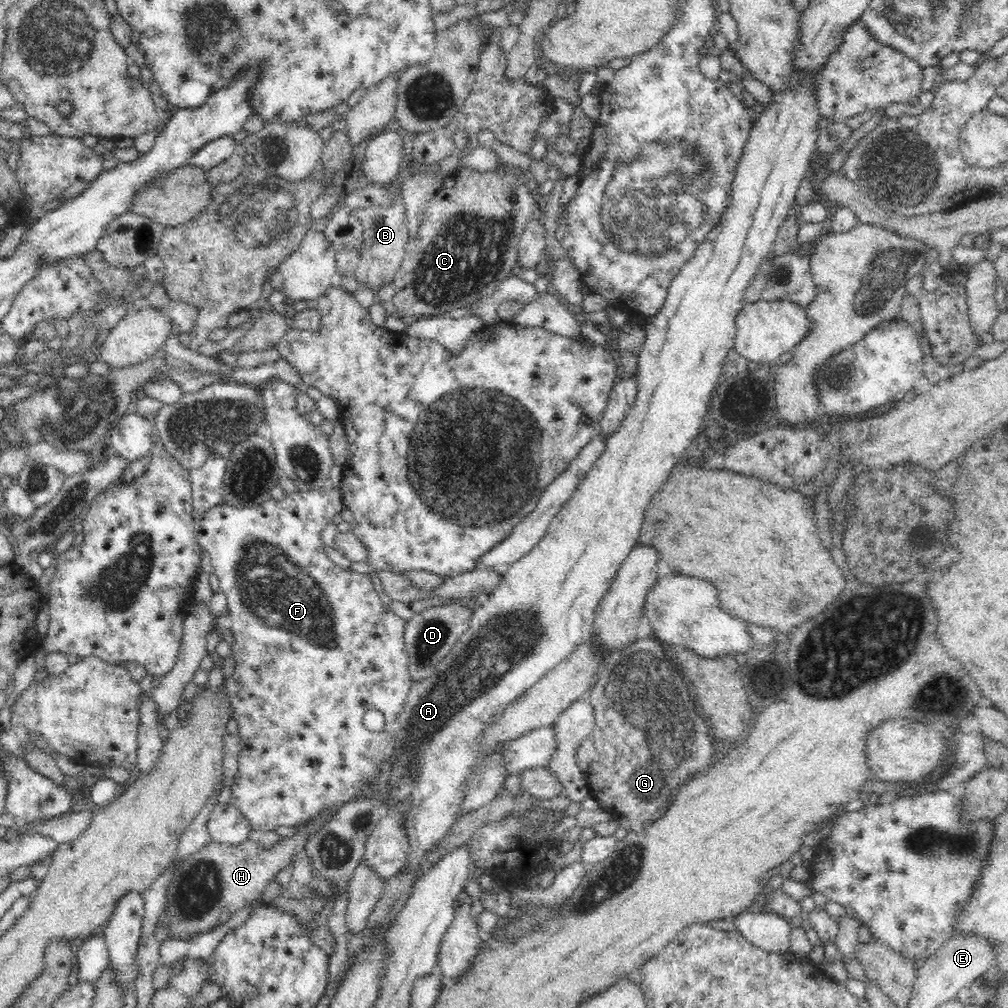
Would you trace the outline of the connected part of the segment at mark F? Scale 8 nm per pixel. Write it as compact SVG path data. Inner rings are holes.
M327 486L326 488L318 488L310 492L297 491L296 493L286 494L286 496L281 500L271 498L261 507L238 508L222 502L207 509L205 515L200 517L196 522L197 541L199 542L201 548L206 550L206 552L208 552L208 556L210 556L210 564L212 565L213 573L218 577L220 590L227 596L227 615L230 615L230 618L232 619L231 634L234 637L234 642L233 645L231 645L231 658L235 660L235 671L224 681L223 688L225 688L225 692L227 692L227 696L229 697L229 702L234 710L234 716L238 723L238 732L243 747L239 752L239 769L237 774L234 776L234 783L231 786L231 796L229 802L240 810L240 813L244 816L244 818L246 818L251 830L276 831L276 828L280 828L280 826L296 826L298 824L304 824L306 822L316 820L327 809L340 807L343 803L352 800L352 798L356 798L356 796L360 794L362 786L366 786L368 782L376 782L381 774L381 765L389 755L388 744L392 742L390 734L394 732L394 727L399 726L397 716L402 712L402 705L405 703L406 695L408 694L411 684L413 683L412 675L410 675L408 668L408 654L404 651L404 632L407 626L407 621L402 620L402 618L399 618L394 613L388 613L386 606L382 604L380 598L378 597L378 591L374 589L374 584L370 578L370 573L359 573L358 571L353 571L350 568L341 568L326 555L325 544L321 539L322 530L324 530L326 525L334 521L334 516L336 516L336 514L340 514L343 508L344 503L342 493L340 493L338 489L332 489ZM368 710L380 710L380 712L384 714L385 727L383 728L383 731L374 732L366 728L364 723L362 723L362 717L366 714L366 712L368 712Z

